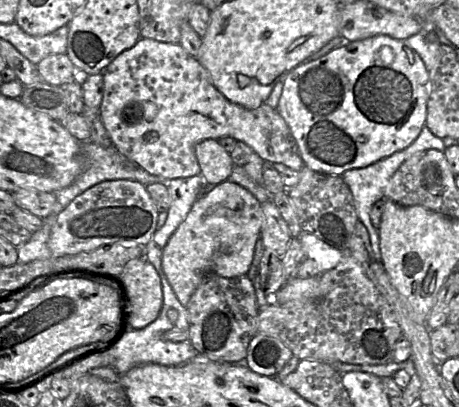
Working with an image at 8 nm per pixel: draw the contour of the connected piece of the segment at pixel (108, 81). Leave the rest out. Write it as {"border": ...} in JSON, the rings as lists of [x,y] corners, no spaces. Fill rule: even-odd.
{"border":[[[140,38],[132,48],[119,54],[102,75],[103,98],[99,107],[102,123],[116,150],[149,174],[169,180],[200,174],[195,156],[196,144],[223,136],[244,142],[265,161],[281,163],[296,171],[304,167],[290,129],[276,108],[263,103],[250,110],[230,102],[214,86],[209,72],[179,44]]]}

